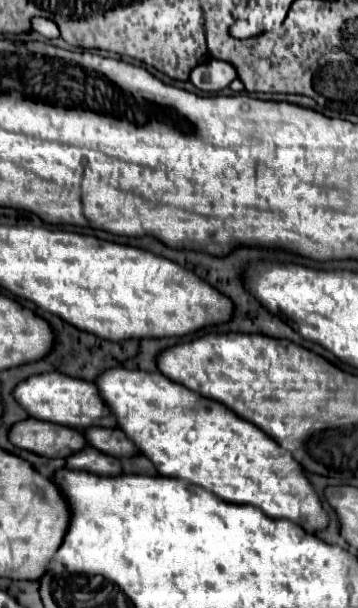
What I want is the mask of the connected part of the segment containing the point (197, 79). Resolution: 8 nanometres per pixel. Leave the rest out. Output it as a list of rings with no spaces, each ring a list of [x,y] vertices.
[[[212,59],[212,61],[204,63],[204,65],[198,65],[196,71],[192,71],[190,81],[200,91],[214,93],[214,91],[222,91],[224,87],[228,87],[236,77],[238,77],[236,75],[236,69],[230,63]]]

